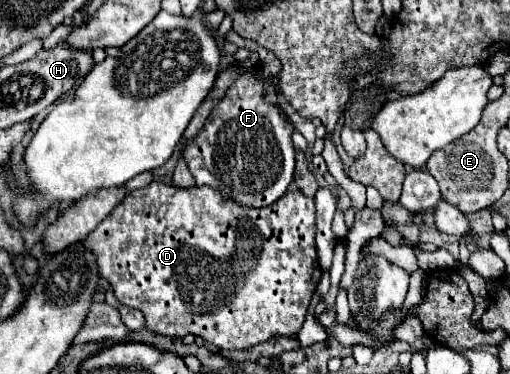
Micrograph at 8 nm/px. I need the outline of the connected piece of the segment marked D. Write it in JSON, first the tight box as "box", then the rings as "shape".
{"box":[42,182,322,350],"shape":[[[152,182],[146,188],[126,194],[126,186],[118,186],[118,190],[98,190],[98,194],[90,194],[90,198],[68,206],[62,216],[46,228],[42,236],[44,252],[60,252],[96,228],[86,238],[86,248],[96,254],[102,278],[112,284],[120,304],[142,310],[146,328],[156,334],[174,338],[194,334],[220,350],[244,350],[272,336],[298,334],[322,276],[314,242],[314,198],[302,192],[286,192],[274,206],[246,208],[222,198],[222,194],[210,186],[178,188],[164,182]]]}

